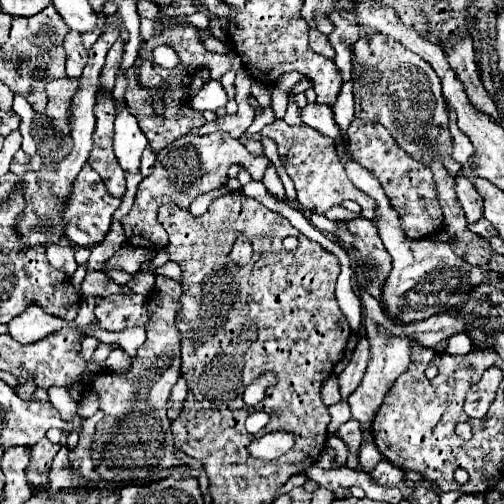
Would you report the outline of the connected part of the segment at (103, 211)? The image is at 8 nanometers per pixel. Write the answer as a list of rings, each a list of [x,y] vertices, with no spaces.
[[[85,164],[81,168],[77,180],[73,182],[73,190],[71,190],[71,194],[65,200],[63,210],[61,210],[63,224],[65,224],[65,236],[77,246],[95,246],[95,244],[99,244],[105,238],[105,234],[109,232],[111,216],[119,208],[119,204],[121,204],[121,200],[107,194],[101,176],[95,174],[95,170],[89,164]]]

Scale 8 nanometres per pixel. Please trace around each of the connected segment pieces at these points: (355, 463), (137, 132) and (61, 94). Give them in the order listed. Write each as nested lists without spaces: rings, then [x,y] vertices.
[[[357,420],[345,422],[341,428],[337,428],[337,432],[333,436],[337,436],[339,440],[343,440],[349,446],[349,464],[347,466],[353,468],[353,470],[357,470],[357,472],[365,472],[359,466],[359,446],[363,442],[363,432],[359,428],[359,422]]]
[[[113,100],[117,108],[115,116],[115,156],[125,172],[139,172],[141,152],[147,146],[147,138],[137,126],[135,116],[131,116],[125,100]]]
[[[55,80],[45,86],[49,96],[49,106],[45,110],[45,116],[55,124],[57,132],[63,136],[69,132],[69,102],[71,96],[77,90],[77,80]]]

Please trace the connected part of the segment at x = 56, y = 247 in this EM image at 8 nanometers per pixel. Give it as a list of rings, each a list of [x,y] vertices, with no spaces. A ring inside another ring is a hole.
[[[63,236],[63,240],[59,240],[55,244],[47,244],[45,248],[47,248],[47,260],[53,264],[53,268],[65,272],[67,276],[71,276],[77,270],[75,250],[65,236]]]

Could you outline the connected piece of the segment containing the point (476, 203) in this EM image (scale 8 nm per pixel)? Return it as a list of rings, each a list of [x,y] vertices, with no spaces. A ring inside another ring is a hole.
[[[459,174],[455,178],[455,192],[457,192],[457,200],[465,212],[467,222],[477,222],[483,216],[483,198],[479,196],[477,188],[469,182],[465,174]]]

